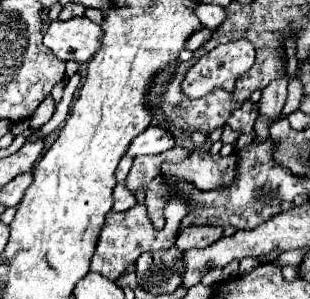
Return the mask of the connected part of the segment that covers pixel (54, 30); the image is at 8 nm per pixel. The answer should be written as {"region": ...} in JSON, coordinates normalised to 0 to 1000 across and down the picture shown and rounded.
{"region":[[[281,57],[171,70],[145,110],[139,151],[197,204],[281,211],[326,164],[326,90]]]}

